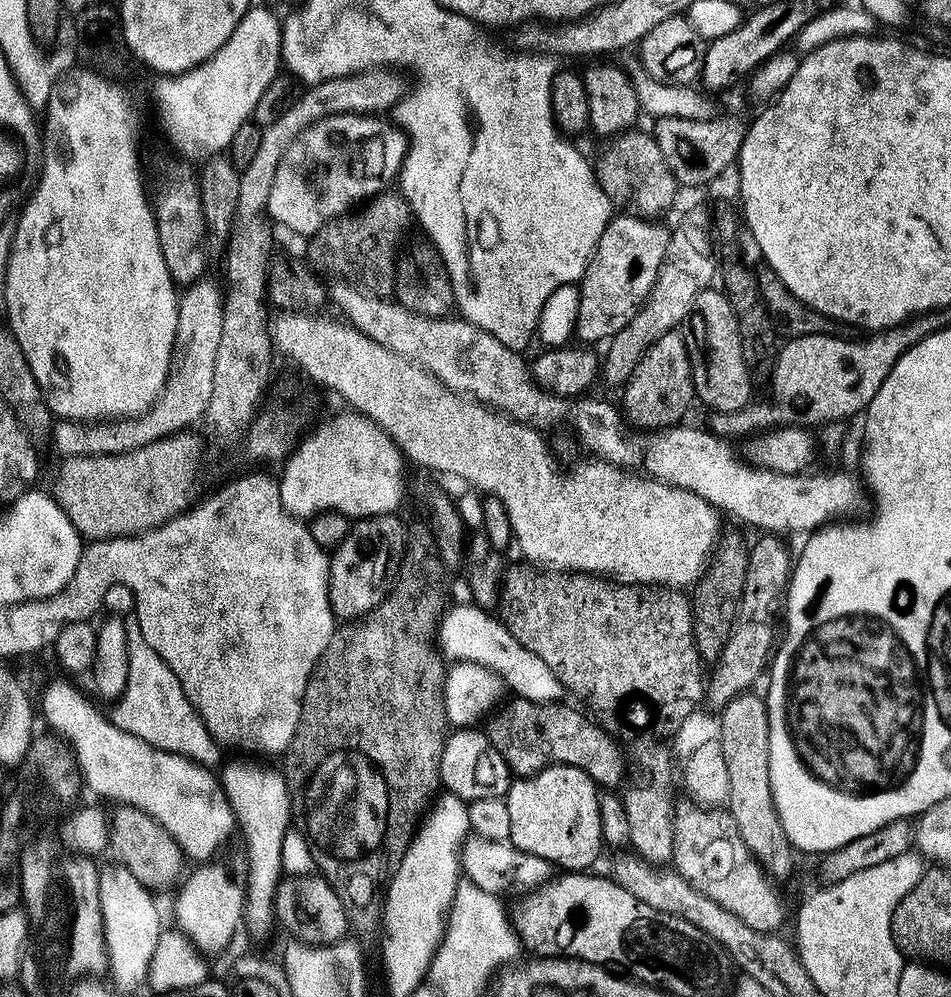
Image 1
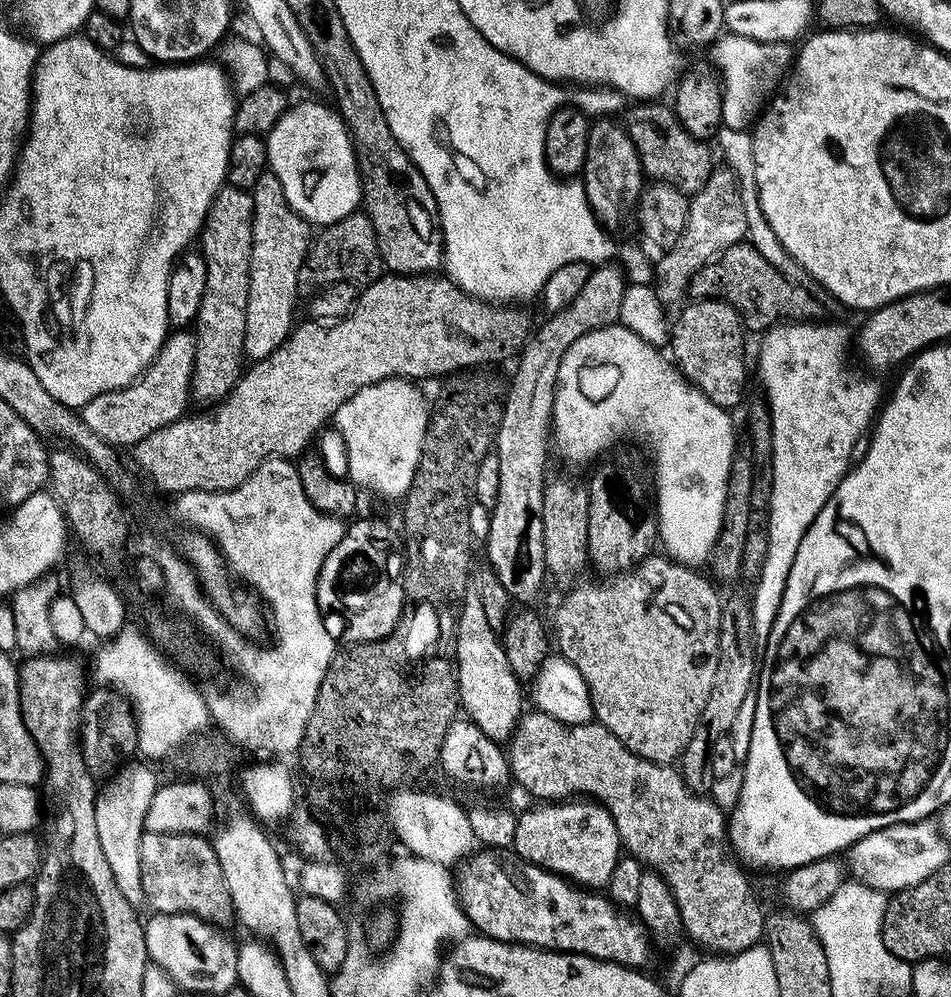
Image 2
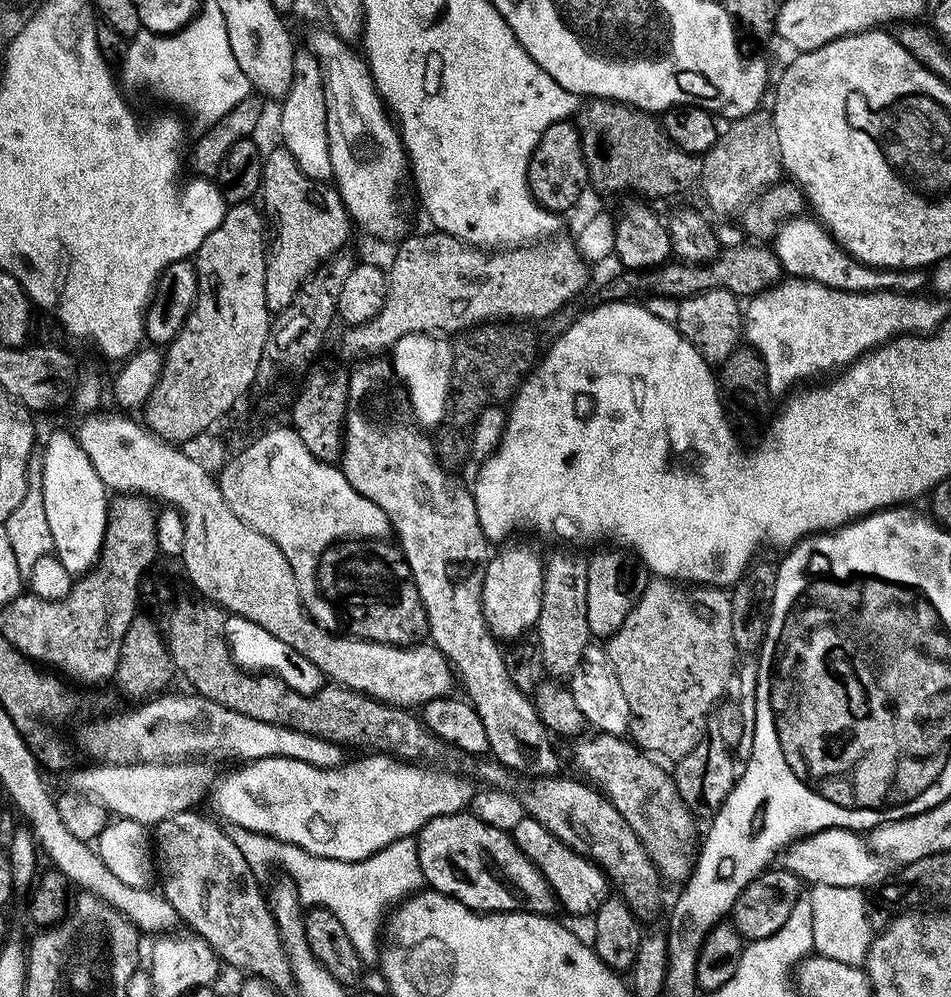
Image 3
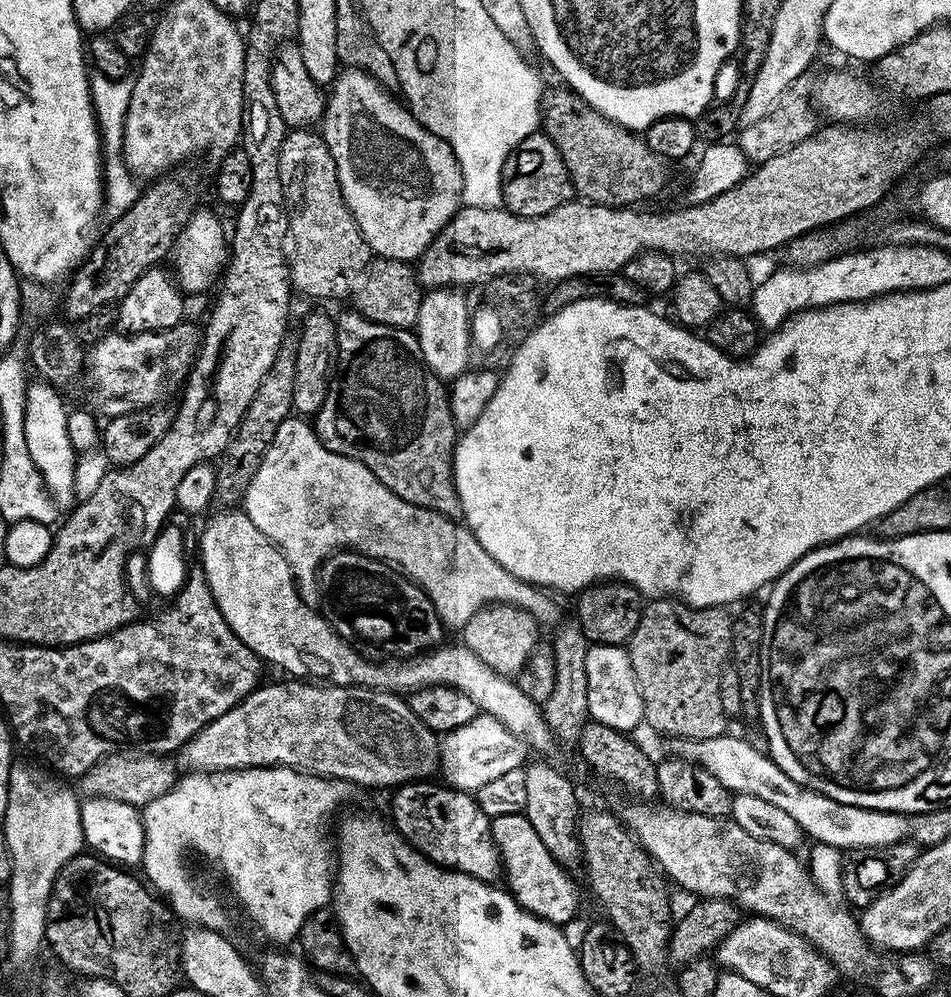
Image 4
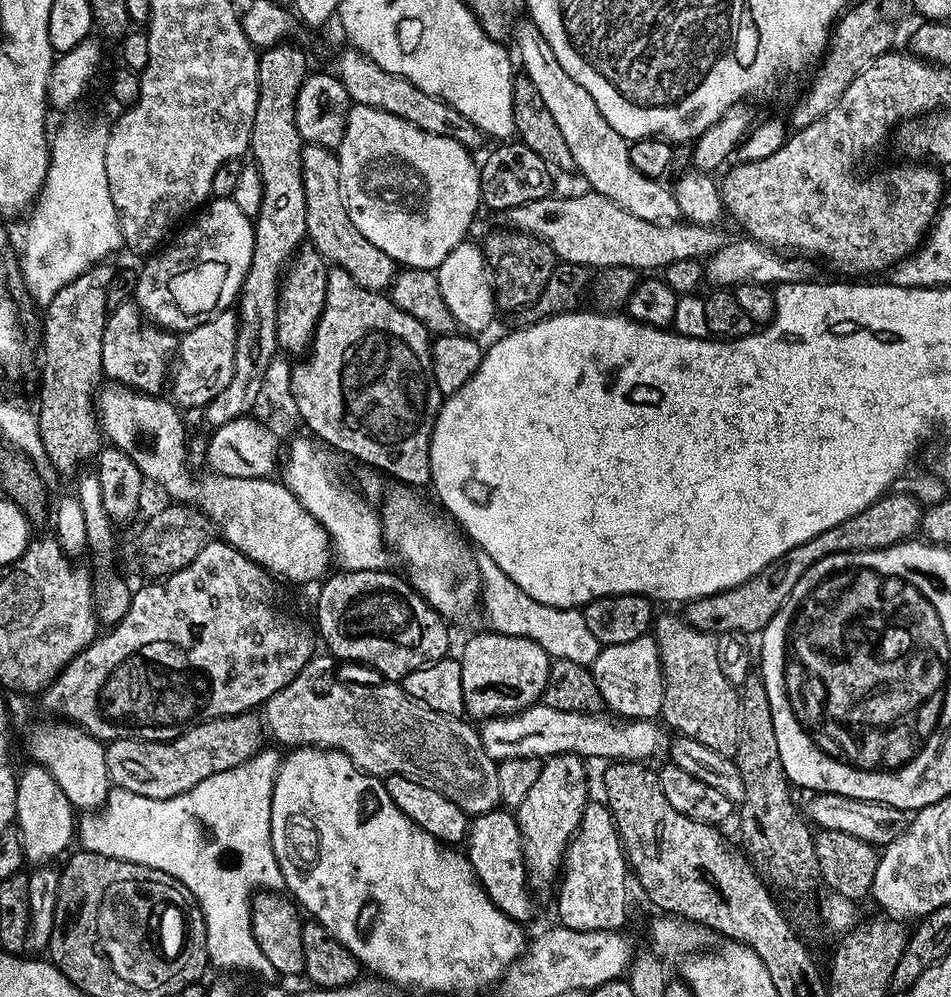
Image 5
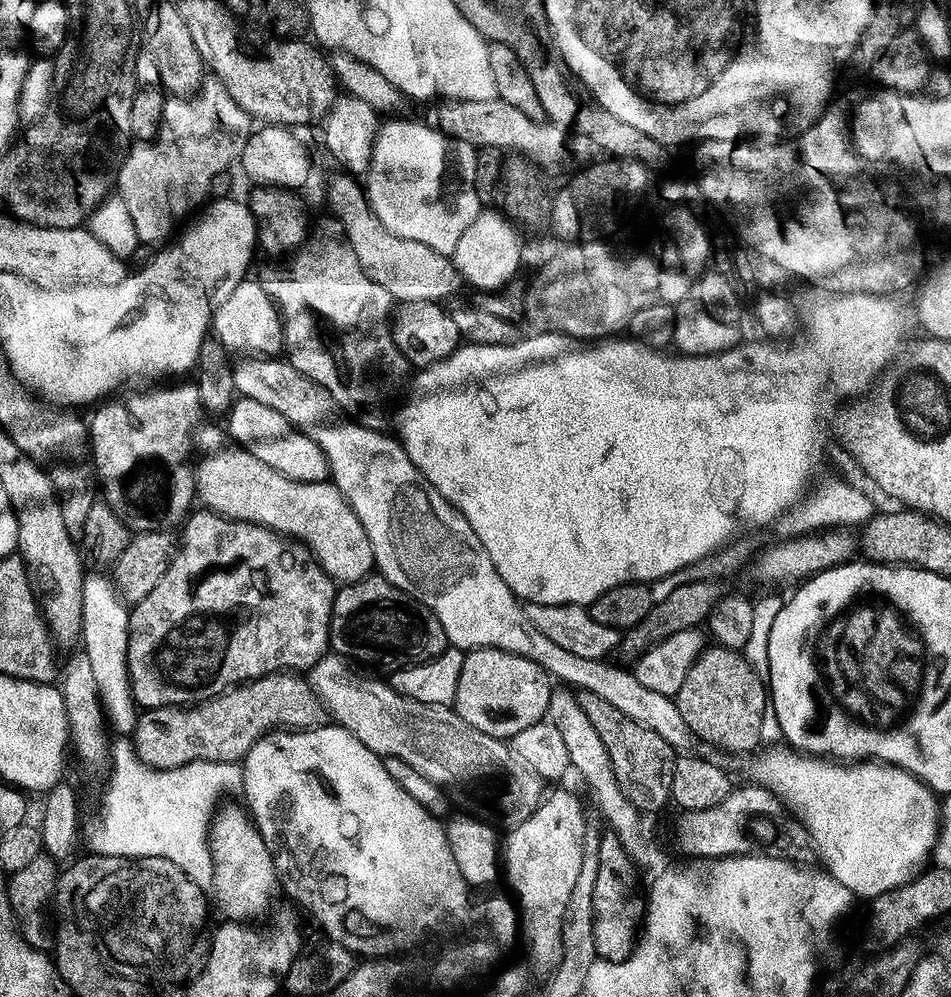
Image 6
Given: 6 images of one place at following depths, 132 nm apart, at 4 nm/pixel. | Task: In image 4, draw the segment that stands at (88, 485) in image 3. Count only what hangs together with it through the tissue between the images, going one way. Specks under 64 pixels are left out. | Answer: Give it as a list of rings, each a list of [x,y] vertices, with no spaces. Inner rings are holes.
[[[47,382],[29,383],[25,398],[26,447],[57,509],[68,510],[74,504],[74,474],[78,453],[70,442],[67,430],[69,405],[64,405],[63,398],[56,392],[59,391]]]

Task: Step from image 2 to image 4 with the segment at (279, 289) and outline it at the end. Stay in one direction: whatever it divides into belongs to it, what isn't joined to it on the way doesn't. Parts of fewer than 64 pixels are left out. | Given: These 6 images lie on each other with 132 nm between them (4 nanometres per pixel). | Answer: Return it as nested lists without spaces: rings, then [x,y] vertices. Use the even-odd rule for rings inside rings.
[[[292,130],[285,135],[282,146],[280,147],[280,153],[278,154],[278,174],[280,175],[280,181],[284,187],[284,198],[287,207],[290,209],[288,214],[288,238],[287,243],[290,247],[287,249],[288,254],[288,274],[290,277],[290,283],[297,293],[300,292],[304,296],[317,296],[318,299],[324,300],[327,296],[344,296],[353,291],[357,287],[358,281],[365,275],[365,271],[370,263],[370,249],[368,244],[364,240],[364,236],[360,232],[360,228],[356,225],[356,219],[350,214],[350,210],[346,206],[344,201],[344,195],[340,189],[338,183],[338,170],[336,169],[336,163],[334,158],[330,154],[330,150],[326,146],[323,135],[316,130]]]

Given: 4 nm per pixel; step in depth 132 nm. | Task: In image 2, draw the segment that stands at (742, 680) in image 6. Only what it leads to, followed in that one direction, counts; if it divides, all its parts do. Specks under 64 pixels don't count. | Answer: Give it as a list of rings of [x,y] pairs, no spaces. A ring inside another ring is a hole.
[[[653,554],[648,556],[641,564],[636,565],[635,568],[630,568],[626,572],[618,572],[609,575],[607,578],[600,578],[600,581],[592,580],[589,584],[578,586],[576,584],[569,587],[563,593],[565,596],[557,602],[556,609],[552,612],[550,632],[554,637],[555,647],[556,644],[560,647],[557,648],[559,655],[573,663],[587,682],[591,692],[595,719],[603,728],[610,730],[610,734],[614,734],[614,738],[618,738],[618,742],[625,744],[631,752],[655,764],[671,765],[683,756],[684,747],[690,742],[698,718],[702,714],[702,706],[706,706],[706,698],[710,698],[710,686],[714,686],[714,670],[718,670],[718,650],[720,649],[722,599],[720,600],[719,594],[716,593],[715,586],[717,587],[717,585],[707,575],[705,576],[695,567],[679,563],[667,555]]]

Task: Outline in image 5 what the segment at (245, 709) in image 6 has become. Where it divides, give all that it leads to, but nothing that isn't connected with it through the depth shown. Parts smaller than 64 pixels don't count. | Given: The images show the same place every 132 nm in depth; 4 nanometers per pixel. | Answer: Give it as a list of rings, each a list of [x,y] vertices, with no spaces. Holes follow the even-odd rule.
[[[252,712],[197,722],[181,732],[184,733],[169,744],[159,744],[156,740],[116,740],[112,745],[109,743],[104,750],[109,781],[117,788],[142,794],[142,798],[169,800],[186,794],[191,788],[198,786],[198,782],[210,778],[210,774],[222,774],[222,770],[234,770],[234,766],[242,766],[242,762],[246,762],[265,747],[264,740],[266,741],[265,725],[261,717]]]

